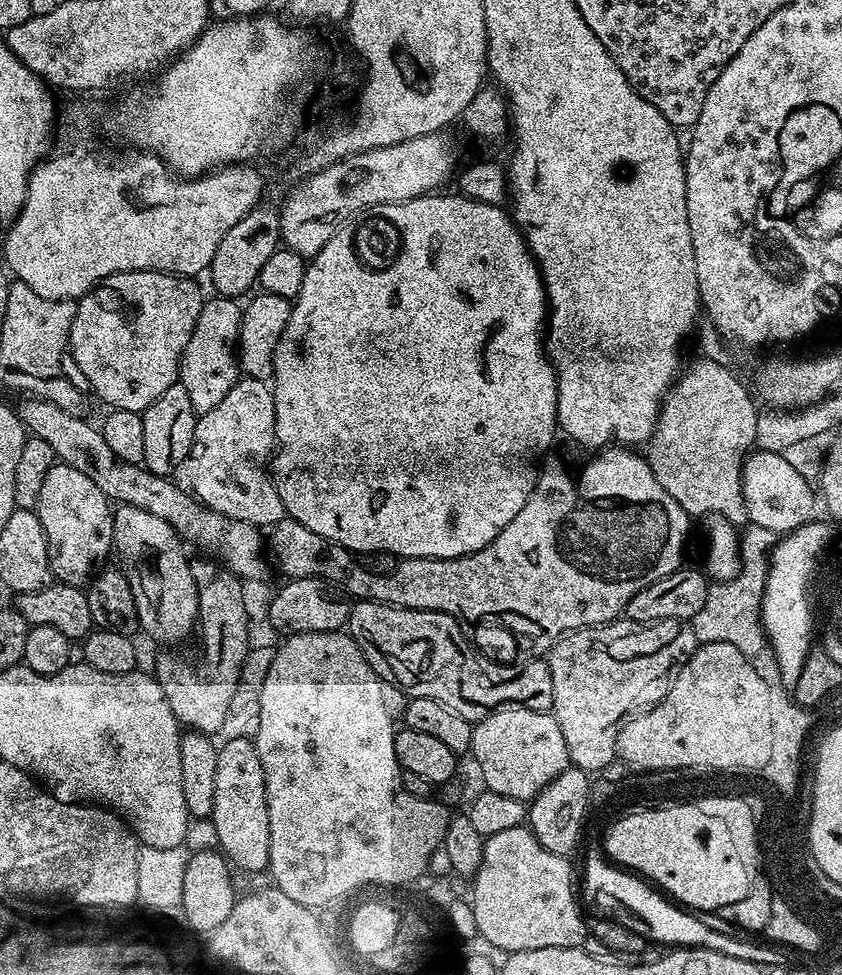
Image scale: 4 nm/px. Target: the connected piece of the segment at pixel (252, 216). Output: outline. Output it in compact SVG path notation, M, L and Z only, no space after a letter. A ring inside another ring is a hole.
M258 206L250 214L246 214L242 222L230 226L230 230L226 230L226 238L218 242L218 250L214 250L214 258L206 269L206 276L212 279L219 295L240 298L243 292L251 293L252 284L254 288L260 279L262 266L266 266L270 254L274 254L281 247L280 221L274 215L273 209L271 212L264 207Z

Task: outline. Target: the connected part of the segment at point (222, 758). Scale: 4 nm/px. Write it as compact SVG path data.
M236 736L217 747L218 770L214 770L214 806L210 823L216 831L219 851L237 869L264 872L270 858L270 814L266 806L264 771L251 739Z

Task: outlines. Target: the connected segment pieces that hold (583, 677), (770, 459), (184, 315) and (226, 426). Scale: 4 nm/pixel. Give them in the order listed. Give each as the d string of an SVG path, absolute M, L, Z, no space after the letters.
M617 618L597 628L567 632L555 641L552 653L546 656L554 682L550 711L558 722L558 730L562 730L562 738L566 738L571 767L598 774L607 763L617 759L618 725L659 680L667 681L677 666L690 659L697 647L691 623L679 620L639 624Z
M754 450L744 460L743 466L743 500L751 524L763 526L777 534L789 533L799 526L811 521L818 500L811 481L798 473L788 463L783 453Z
M119 272L110 278L106 278L100 284L96 285L91 292L81 296L76 301L76 313L74 314L74 322L72 329L68 335L68 348L74 362L78 364L83 374L86 374L86 382L92 392L96 391L96 396L100 400L105 400L109 405L109 409L130 410L131 412L143 413L145 408L149 408L158 398L162 398L162 394L166 394L166 390L170 390L172 384L177 383L180 374L180 359L182 358L182 350L186 350L186 342L190 342L190 334L194 330L194 322L198 322L198 314L202 310L206 296L200 293L200 288L196 285L195 279L187 276L174 276L171 272Z
M241 377L213 410L197 417L191 454L186 461L191 491L201 504L224 517L269 528L287 517L267 469L254 461L238 461L246 456L261 456L264 462L275 455L276 407L271 387L263 380Z

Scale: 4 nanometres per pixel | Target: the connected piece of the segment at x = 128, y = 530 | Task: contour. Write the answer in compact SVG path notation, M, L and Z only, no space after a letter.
M120 504L112 514L112 546L115 555L120 555L119 571L123 572L134 594L136 619L142 632L144 628L146 635L153 636L160 644L168 644L164 646L180 646L176 644L182 643L191 632L193 635L200 614L198 590L194 582L190 556L184 553L182 537L170 526L170 522L150 514L150 510L142 510L133 504Z

